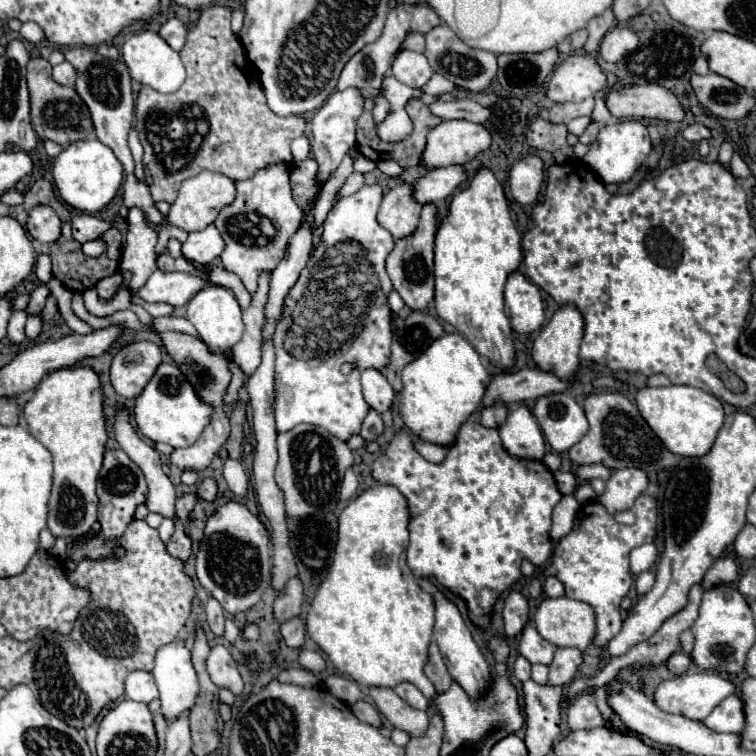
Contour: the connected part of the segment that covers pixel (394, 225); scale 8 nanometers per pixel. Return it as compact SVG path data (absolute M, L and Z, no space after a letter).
M398 184L388 194L384 194L378 210L378 224L386 228L394 240L400 240L416 230L420 208L422 206L412 198L412 186Z

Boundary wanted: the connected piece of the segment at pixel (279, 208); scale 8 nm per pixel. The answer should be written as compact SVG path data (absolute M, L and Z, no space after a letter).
M276 164L258 170L250 180L236 182L236 200L222 208L214 222L226 242L226 248L220 256L222 264L228 272L240 276L248 292L256 292L256 282L262 270L274 270L284 258L288 238L300 226L300 208L292 198L288 174L288 166Z

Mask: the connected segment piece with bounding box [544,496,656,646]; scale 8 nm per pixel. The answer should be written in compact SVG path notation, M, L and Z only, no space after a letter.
M640 496L634 502L634 514L636 514L634 526L624 526L624 524L618 524L604 510L602 504L598 504L598 502L584 504L580 508L578 516L576 516L574 530L556 544L554 554L552 554L552 566L544 568L544 576L556 576L564 584L568 598L582 600L582 602L586 602L594 608L594 612L596 612L594 646L606 646L608 640L612 640L612 636L616 636L616 632L620 632L620 628L622 628L620 602L622 602L624 596L627 596L630 586L632 586L632 574L630 574L630 566L628 566L628 552L632 548L644 544L648 540L648 536L656 536L656 502L650 496Z

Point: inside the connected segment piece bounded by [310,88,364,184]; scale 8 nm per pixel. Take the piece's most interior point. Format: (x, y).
(333, 126)

